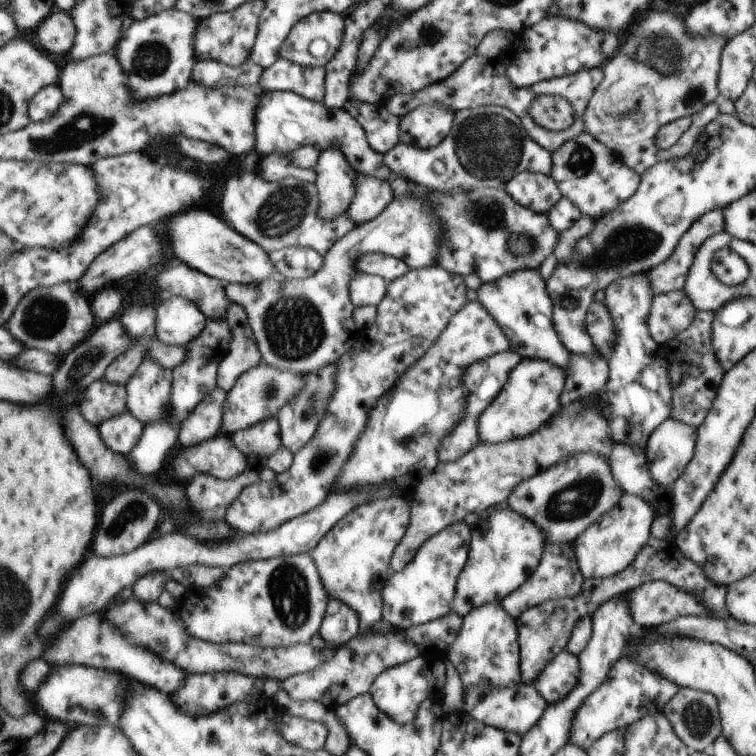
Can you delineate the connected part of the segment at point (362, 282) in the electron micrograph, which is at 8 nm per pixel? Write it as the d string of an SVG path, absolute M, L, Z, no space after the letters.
M358 273L350 282L350 298L354 306L378 306L385 299L389 284L382 276Z

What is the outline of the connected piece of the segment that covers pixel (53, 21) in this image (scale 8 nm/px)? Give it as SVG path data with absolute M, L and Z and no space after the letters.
M57 9L39 26L37 34L48 53L69 56L78 38L78 28L71 13Z

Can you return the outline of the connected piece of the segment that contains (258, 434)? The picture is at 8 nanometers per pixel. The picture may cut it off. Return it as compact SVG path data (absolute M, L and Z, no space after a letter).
M277 417L262 420L262 423L254 423L252 427L234 432L230 436L233 443L249 459L252 456L270 456L282 445Z

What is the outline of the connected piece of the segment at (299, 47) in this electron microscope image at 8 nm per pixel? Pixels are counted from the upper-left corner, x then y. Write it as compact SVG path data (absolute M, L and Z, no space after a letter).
M324 11L308 15L289 32L280 58L303 67L324 67L338 52L344 30L341 14Z

